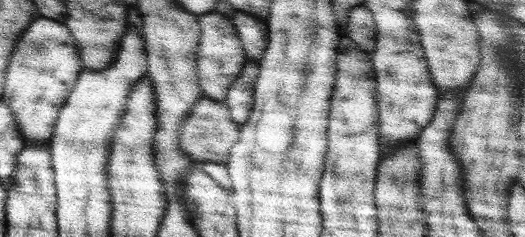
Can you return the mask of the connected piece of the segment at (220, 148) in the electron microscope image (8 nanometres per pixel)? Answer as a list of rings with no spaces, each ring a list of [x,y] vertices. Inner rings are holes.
[[[202,98],[194,105],[190,116],[182,123],[180,129],[180,145],[182,152],[190,154],[194,161],[206,161],[226,164],[233,146],[241,137],[241,125],[234,121],[226,102]]]

